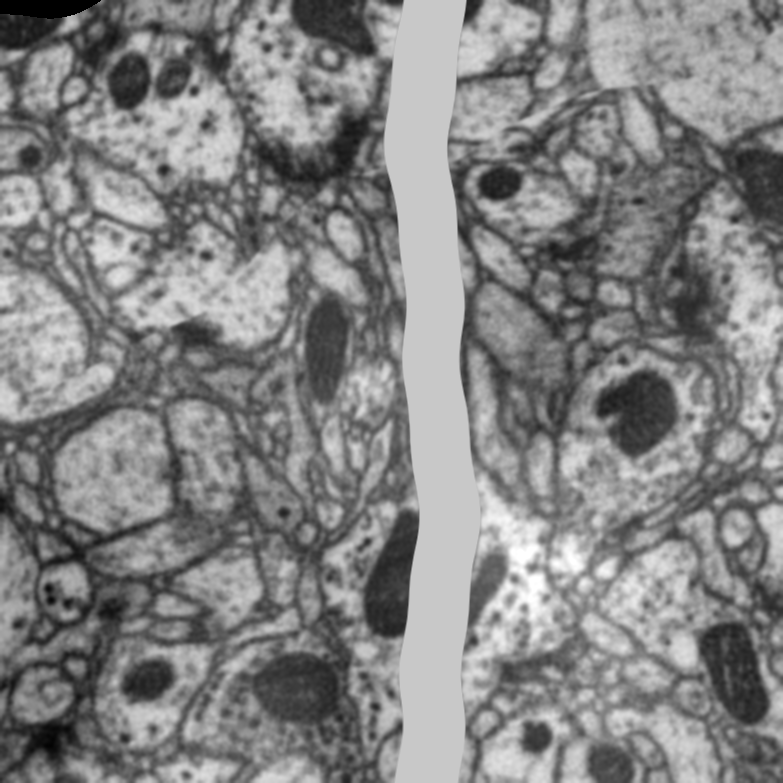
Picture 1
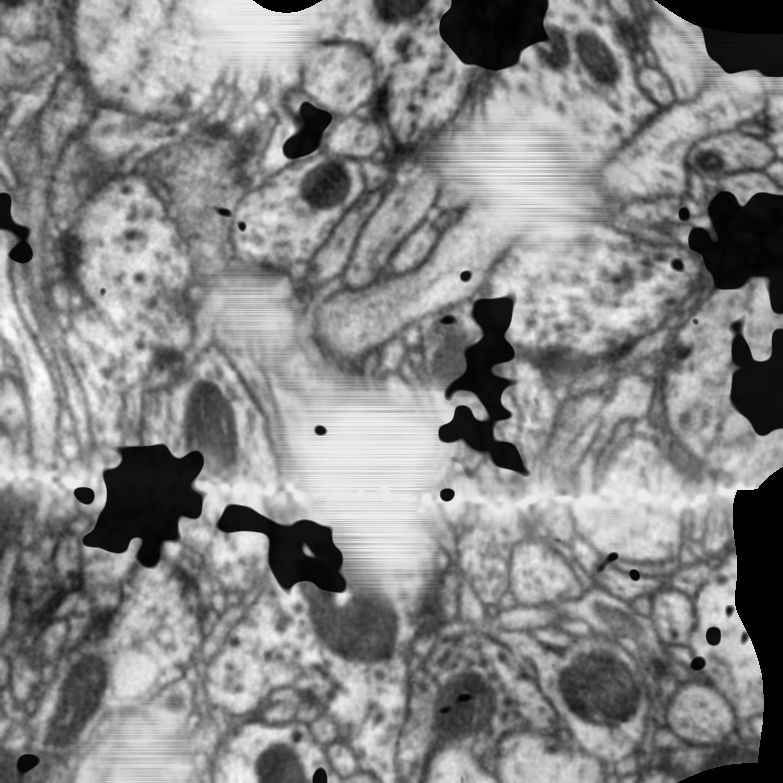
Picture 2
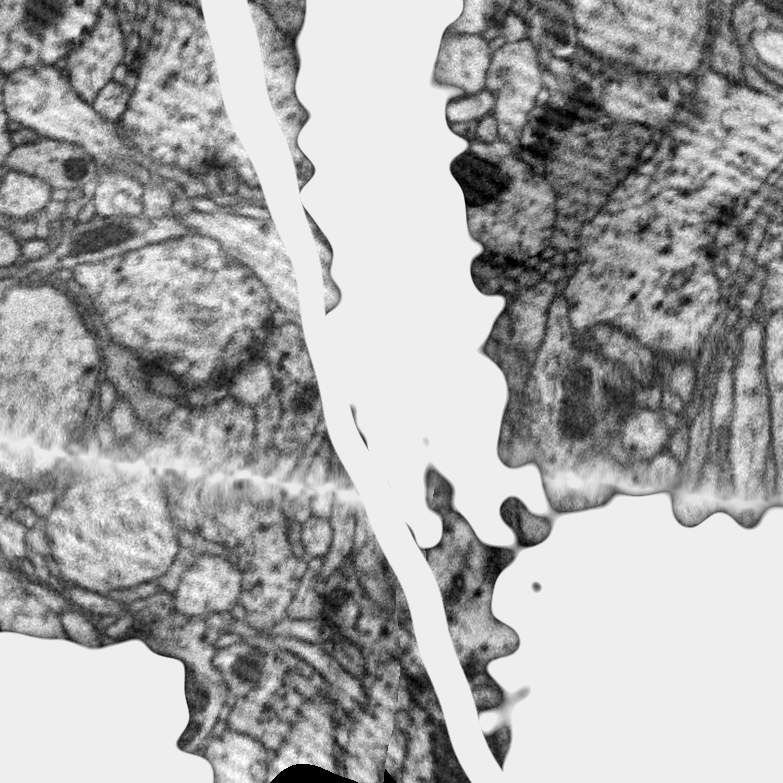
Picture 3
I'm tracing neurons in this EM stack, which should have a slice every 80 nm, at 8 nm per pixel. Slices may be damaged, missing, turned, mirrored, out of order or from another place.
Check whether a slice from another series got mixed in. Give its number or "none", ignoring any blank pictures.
none

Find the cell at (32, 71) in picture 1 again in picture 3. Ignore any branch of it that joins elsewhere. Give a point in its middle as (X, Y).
(91, 66)

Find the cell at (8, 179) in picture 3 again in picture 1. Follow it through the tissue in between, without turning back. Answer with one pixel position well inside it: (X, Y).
(11, 205)

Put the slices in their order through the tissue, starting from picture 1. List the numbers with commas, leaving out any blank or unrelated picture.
1, 2, 3

